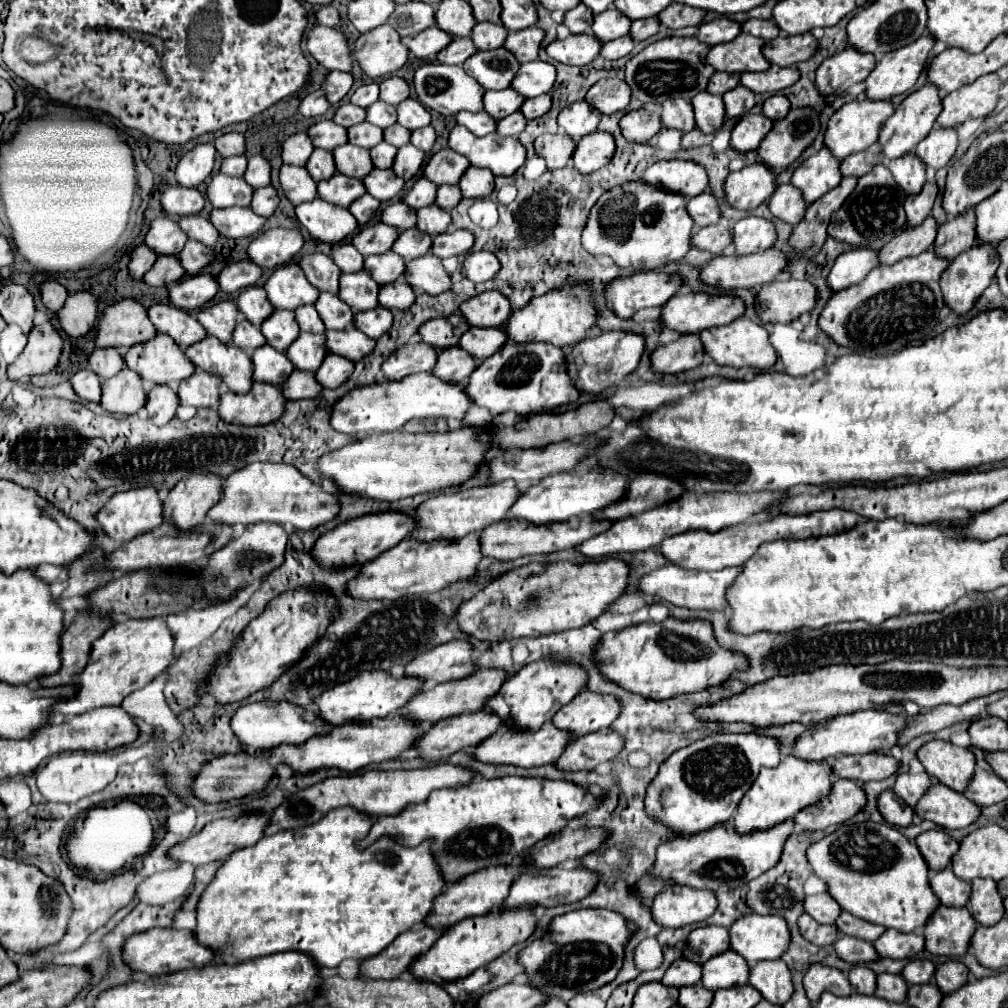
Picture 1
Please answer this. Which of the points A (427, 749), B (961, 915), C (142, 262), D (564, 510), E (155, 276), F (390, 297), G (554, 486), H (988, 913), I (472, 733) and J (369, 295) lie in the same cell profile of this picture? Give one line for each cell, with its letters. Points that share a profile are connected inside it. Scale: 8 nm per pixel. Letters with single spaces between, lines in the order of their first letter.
A I
B
C
D G
E
F
H
J

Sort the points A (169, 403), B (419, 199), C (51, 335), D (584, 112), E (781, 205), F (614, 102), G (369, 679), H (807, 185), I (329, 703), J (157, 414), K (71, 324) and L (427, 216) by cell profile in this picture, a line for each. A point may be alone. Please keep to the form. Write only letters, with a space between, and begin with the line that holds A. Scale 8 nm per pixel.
A J
B
C
D
E
F
G I
H
K
L

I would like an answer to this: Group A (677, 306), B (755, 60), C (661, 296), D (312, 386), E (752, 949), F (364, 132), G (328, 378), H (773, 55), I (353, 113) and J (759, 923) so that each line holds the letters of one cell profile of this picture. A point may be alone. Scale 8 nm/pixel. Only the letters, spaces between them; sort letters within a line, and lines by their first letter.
A
B
C
D
E J
F
G
H
I

